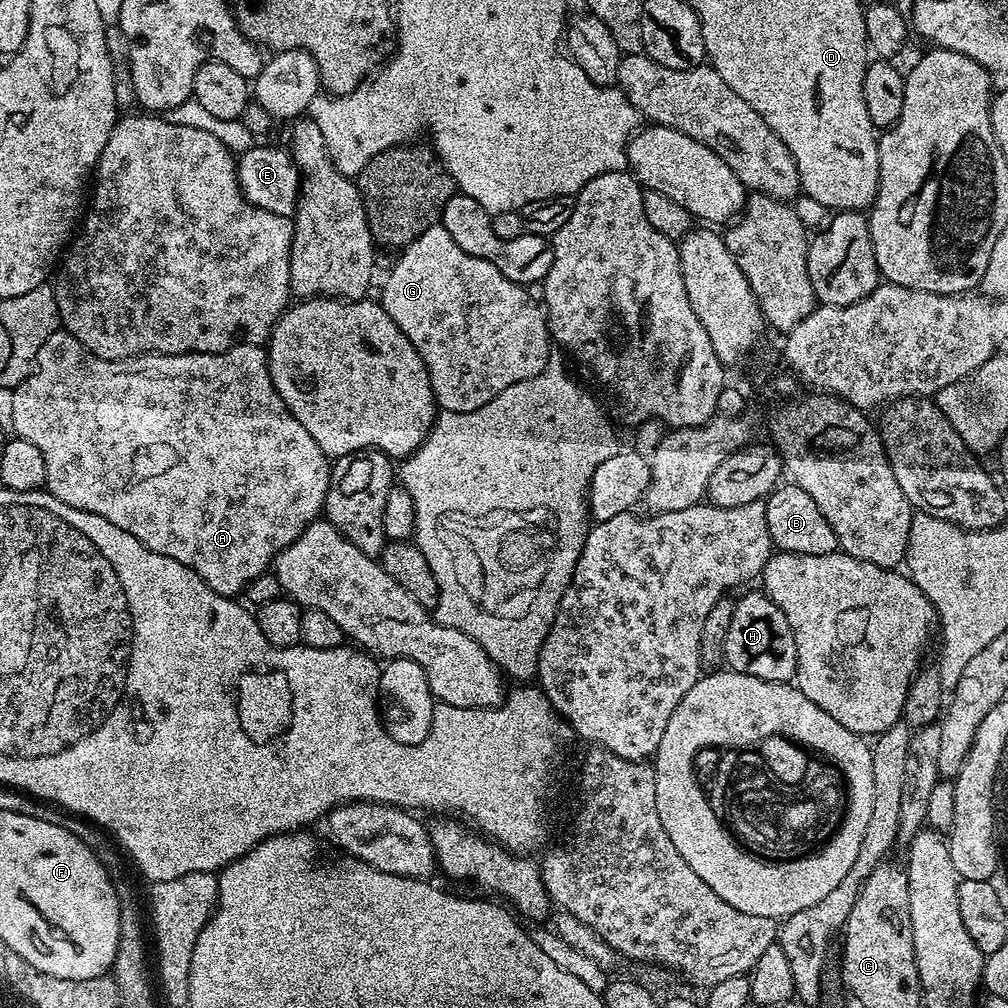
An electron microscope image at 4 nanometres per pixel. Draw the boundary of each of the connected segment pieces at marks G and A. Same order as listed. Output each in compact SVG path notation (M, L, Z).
M441 224L414 238L397 256L400 257L396 265L384 280L382 303L398 330L402 330L414 350L418 350L430 374L437 409L445 412L478 410L478 406L486 406L486 402L498 398L506 386L526 382L526 378L534 378L534 374L542 374L549 367L548 318L537 297L535 300L525 285L510 282L498 266L458 250L454 238L446 234Z
M58 330L54 334L50 334L50 338L46 338L46 342L42 342L42 350L38 350L38 358L36 365L32 368L32 373L18 387L11 389L10 396L12 396L12 428L16 431L13 433L19 439L34 442L34 446L38 446L39 452L42 453L42 458L46 458L44 483L49 494L58 498L58 502L66 502L66 506L74 506L74 510L86 510L90 514L98 514L102 518L114 522L114 526L126 530L126 534L134 534L134 538L138 538L138 542L142 542L150 550L154 550L158 554L166 554L166 558L174 558L174 562L182 562L182 566L194 570L194 574L198 574L198 578L202 578L202 582L206 582L206 586L210 586L210 590L223 596L239 597L247 589L248 584L254 582L254 578L258 578L263 572L269 571L273 567L275 558L280 551L286 546L290 546L290 542L294 542L294 538L298 538L298 534L302 534L302 530L306 530L308 524L321 519L328 487L332 485L330 457L322 451L318 442L314 442L314 438L310 438L310 434L306 434L306 426L302 426L302 422L298 422L298 418L294 418L294 414L290 414L286 402L282 402L278 390L274 390L274 382L270 378L268 369L268 353L261 345L235 344L228 352L187 352L169 356L141 354L125 360L107 360L98 358L98 354L86 350L86 346L82 346L82 342L78 342L78 338L74 338L69 332Z

